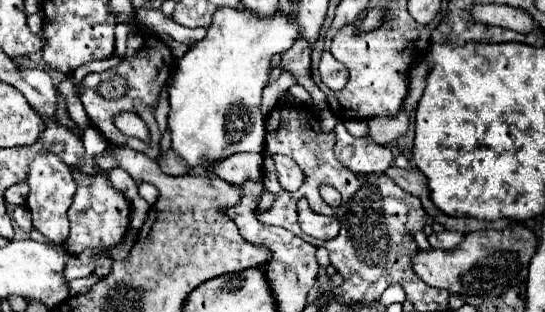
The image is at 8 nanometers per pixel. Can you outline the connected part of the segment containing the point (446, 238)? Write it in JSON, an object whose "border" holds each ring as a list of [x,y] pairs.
{"border":[[[444,230],[444,232],[436,234],[436,236],[430,236],[432,248],[442,248],[442,250],[452,250],[462,240],[464,240],[464,234],[460,234],[460,232],[448,232],[448,230]]]}

